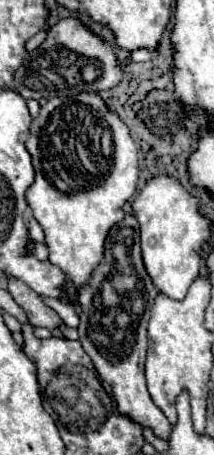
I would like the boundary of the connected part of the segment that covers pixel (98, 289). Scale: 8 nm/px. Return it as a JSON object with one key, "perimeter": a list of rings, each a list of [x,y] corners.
{"perimeter":[[[125,215],[123,221],[115,223],[105,239],[105,255],[103,261],[95,267],[89,283],[81,287],[79,305],[81,305],[81,323],[79,323],[79,341],[85,349],[85,353],[93,359],[95,369],[103,381],[107,381],[113,389],[119,413],[131,417],[135,423],[143,427],[151,427],[155,435],[169,439],[171,423],[165,417],[165,413],[153,403],[147,383],[145,383],[145,353],[147,353],[147,319],[151,313],[151,305],[157,297],[157,289],[153,287],[153,281],[149,279],[143,259],[141,259],[141,247],[139,247],[139,223],[135,215]]]}

